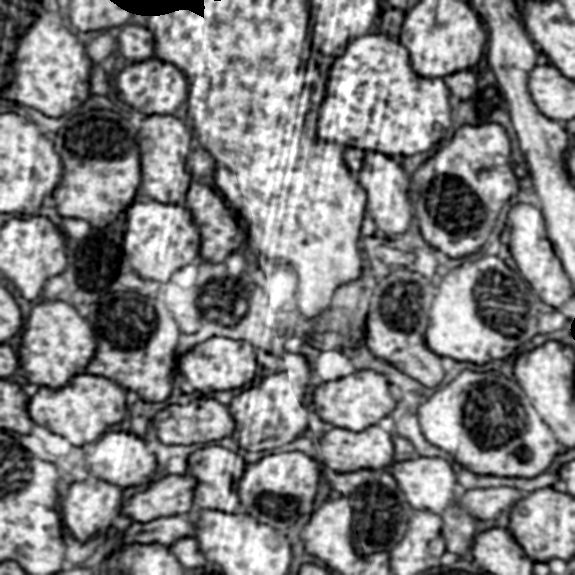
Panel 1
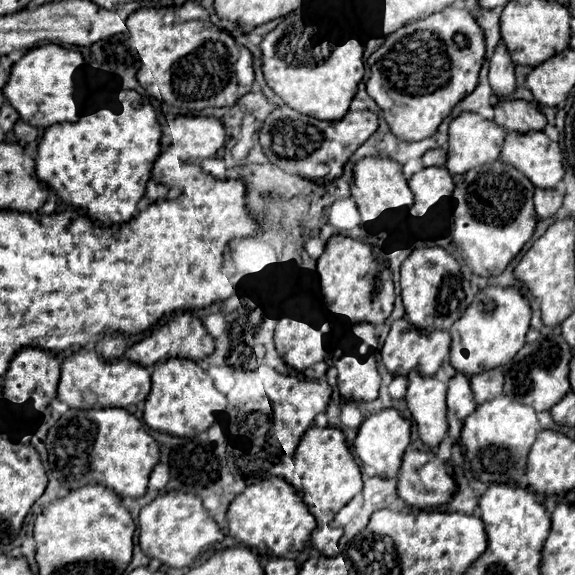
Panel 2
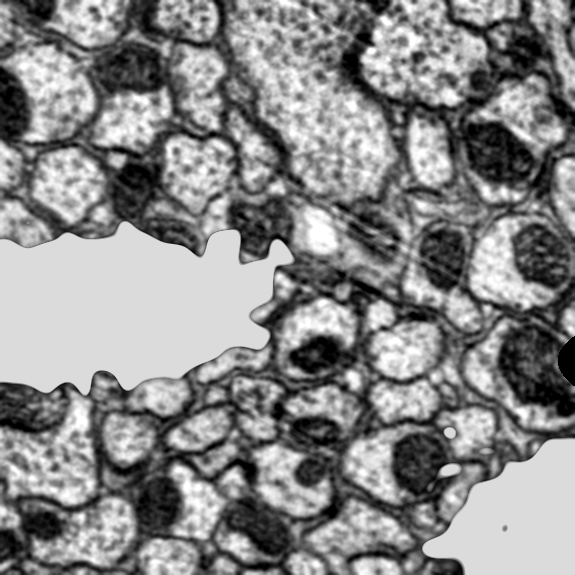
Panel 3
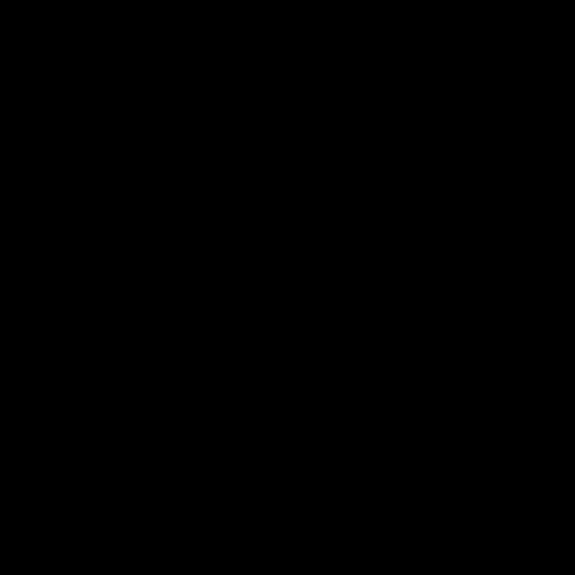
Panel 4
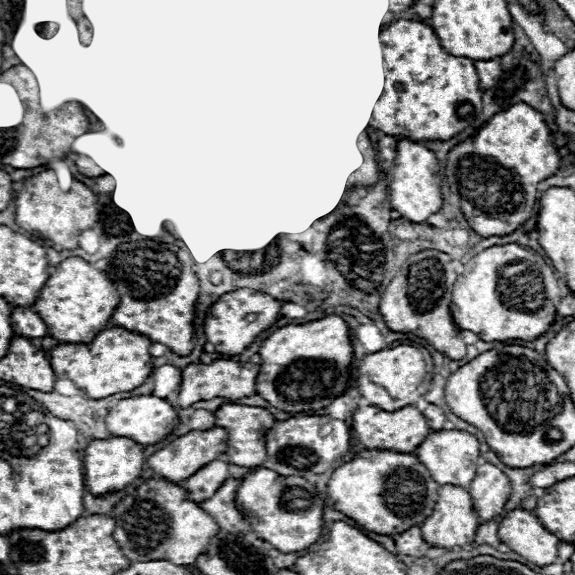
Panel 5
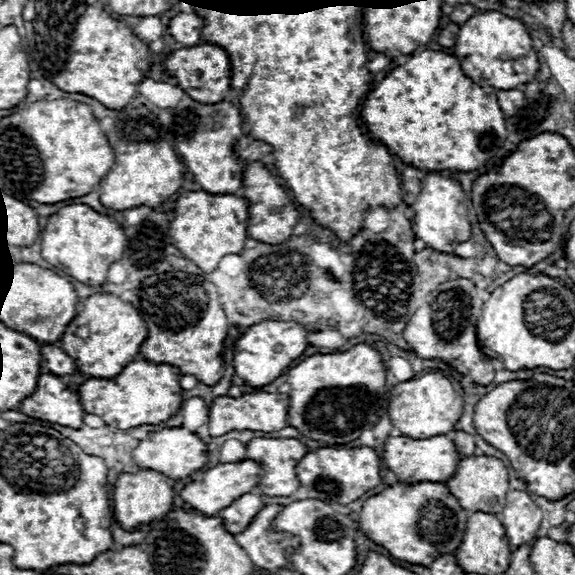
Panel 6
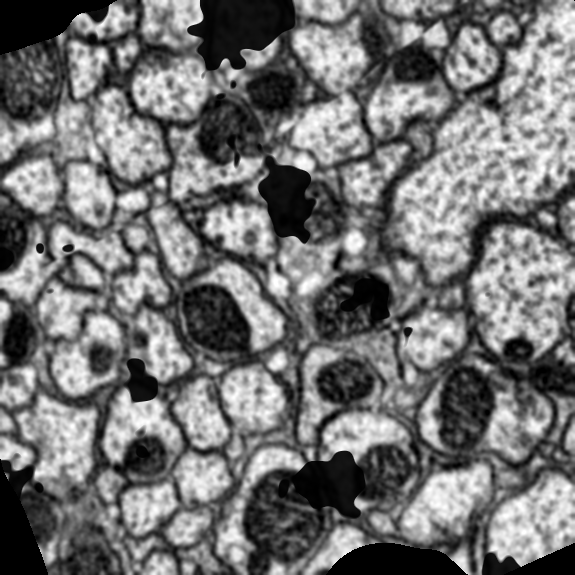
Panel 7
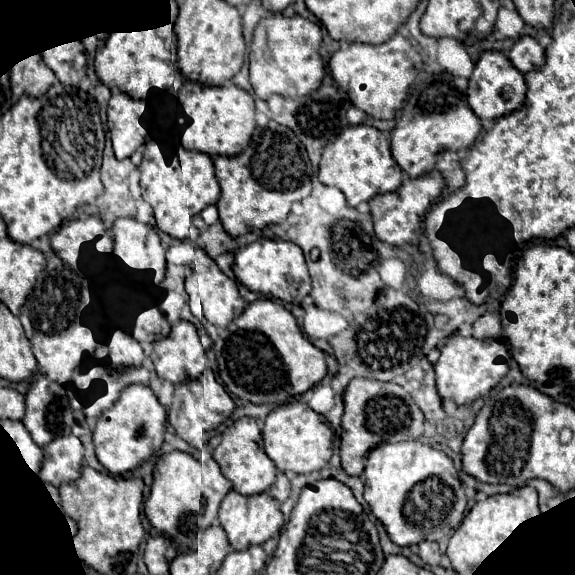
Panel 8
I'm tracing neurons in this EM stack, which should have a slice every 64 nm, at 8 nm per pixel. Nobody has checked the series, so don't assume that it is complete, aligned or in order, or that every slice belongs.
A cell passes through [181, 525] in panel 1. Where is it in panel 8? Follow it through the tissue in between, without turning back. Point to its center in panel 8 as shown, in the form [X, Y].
[118, 351]

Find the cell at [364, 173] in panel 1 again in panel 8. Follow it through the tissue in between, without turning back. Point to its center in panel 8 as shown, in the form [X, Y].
[468, 369]

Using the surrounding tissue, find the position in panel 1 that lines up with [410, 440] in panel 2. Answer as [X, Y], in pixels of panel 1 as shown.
[131, 489]

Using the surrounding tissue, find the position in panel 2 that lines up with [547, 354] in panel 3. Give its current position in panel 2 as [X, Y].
[409, 51]

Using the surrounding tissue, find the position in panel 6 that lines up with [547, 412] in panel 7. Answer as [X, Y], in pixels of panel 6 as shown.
[558, 141]

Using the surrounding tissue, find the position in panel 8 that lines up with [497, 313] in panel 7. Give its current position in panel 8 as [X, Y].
[534, 336]

